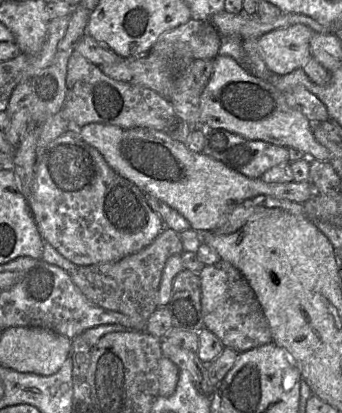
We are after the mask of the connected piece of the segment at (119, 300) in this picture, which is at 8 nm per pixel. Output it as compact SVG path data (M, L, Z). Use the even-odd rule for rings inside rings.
M165 227L142 250L119 261L78 266L70 275L75 286L91 302L109 311L121 313L133 322L133 330L145 330L151 315L158 309L158 293L167 260L184 252L179 234Z

